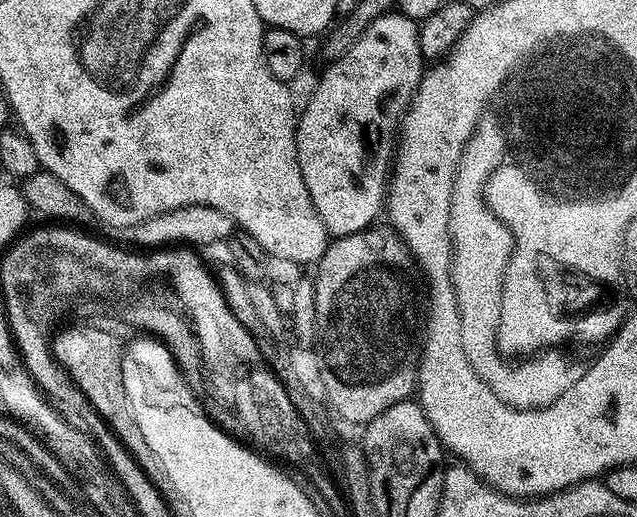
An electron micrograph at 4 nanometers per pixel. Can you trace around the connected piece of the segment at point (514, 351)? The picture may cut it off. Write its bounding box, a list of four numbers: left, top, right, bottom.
[495,250,575,358]

